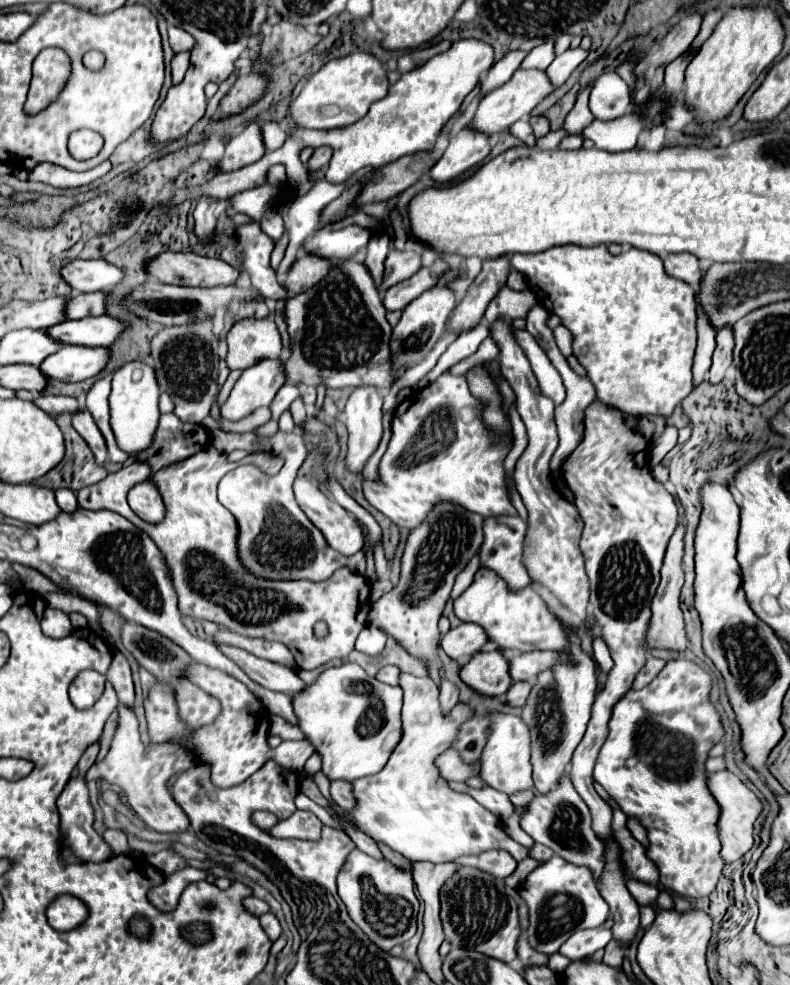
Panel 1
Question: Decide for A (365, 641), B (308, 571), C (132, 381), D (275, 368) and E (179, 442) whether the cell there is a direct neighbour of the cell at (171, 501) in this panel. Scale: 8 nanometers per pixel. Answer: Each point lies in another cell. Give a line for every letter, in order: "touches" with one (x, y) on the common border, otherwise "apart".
A: touches (357, 637)
B: touches (239, 559)
C: touches (130, 464)
D: apart
E: touches (185, 457)

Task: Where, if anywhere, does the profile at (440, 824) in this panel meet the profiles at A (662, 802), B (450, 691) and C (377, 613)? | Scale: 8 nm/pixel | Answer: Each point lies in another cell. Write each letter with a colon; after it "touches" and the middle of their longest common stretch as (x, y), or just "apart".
A: apart
B: touches (440, 704)
C: touches (433, 681)

